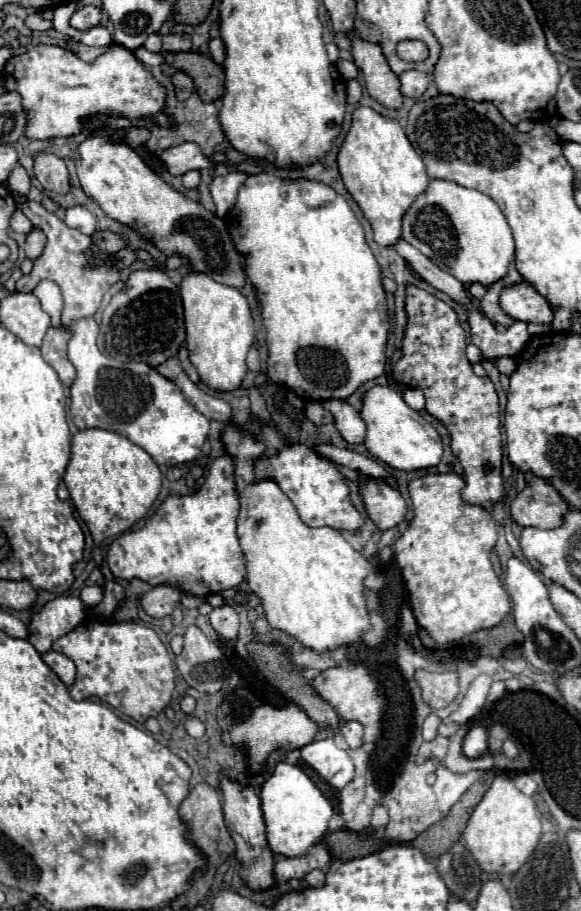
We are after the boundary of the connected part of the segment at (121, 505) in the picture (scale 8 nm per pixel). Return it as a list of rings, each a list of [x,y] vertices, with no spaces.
[[[84,428],[72,436],[72,456],[64,484],[94,542],[102,542],[104,538],[126,532],[146,516],[160,492],[162,474],[156,462],[128,438],[110,430]]]

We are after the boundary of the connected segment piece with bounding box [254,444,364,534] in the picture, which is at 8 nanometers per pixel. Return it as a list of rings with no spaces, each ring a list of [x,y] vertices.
[[[290,444],[284,446],[278,454],[260,458],[254,462],[254,476],[256,480],[276,480],[276,484],[282,488],[282,492],[292,500],[292,504],[298,510],[298,516],[308,524],[310,528],[322,528],[330,526],[336,530],[346,530],[350,534],[356,534],[364,526],[364,518],[354,508],[350,500],[350,486],[344,474],[324,456],[310,450],[304,444]]]

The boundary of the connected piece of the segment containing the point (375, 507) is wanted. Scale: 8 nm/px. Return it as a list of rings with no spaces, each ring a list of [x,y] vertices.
[[[364,478],[364,484],[360,488],[364,506],[368,510],[368,516],[374,520],[374,524],[380,530],[388,530],[398,526],[408,512],[408,506],[402,498],[402,494],[388,486],[386,482],[376,482],[372,478]]]

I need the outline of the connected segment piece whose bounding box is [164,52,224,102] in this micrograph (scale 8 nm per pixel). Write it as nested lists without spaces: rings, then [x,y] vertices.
[[[168,52],[166,64],[194,78],[196,90],[204,102],[216,102],[224,94],[224,70],[212,58],[198,52]]]

